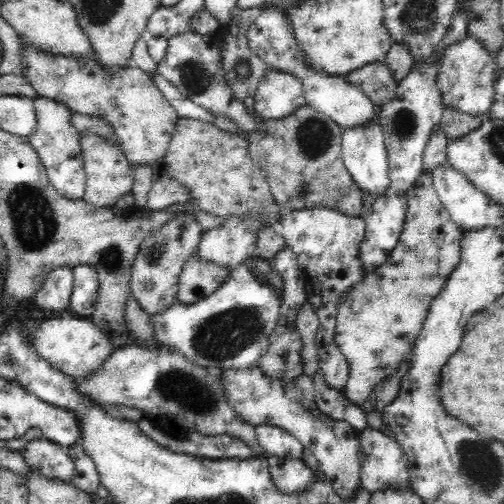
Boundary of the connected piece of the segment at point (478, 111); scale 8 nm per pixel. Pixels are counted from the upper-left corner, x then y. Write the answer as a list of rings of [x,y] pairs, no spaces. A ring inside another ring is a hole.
[[[472,35],[446,48],[436,74],[436,81],[442,93],[442,107],[452,107],[472,116],[488,114],[494,98],[494,84],[498,77],[498,74],[494,74],[496,58],[494,53],[490,53],[484,47],[484,43]]]

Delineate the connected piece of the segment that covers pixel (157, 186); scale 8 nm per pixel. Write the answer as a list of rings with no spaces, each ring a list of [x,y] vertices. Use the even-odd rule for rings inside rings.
[[[165,157],[150,165],[152,168],[152,186],[147,195],[147,210],[160,211],[176,202],[188,202],[190,191],[176,178],[170,177],[164,169]]]

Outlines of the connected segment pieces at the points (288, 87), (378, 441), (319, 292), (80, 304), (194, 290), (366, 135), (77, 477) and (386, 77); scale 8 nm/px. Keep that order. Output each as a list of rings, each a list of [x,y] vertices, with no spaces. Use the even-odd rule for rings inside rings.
[[[276,69],[258,83],[253,98],[255,113],[263,119],[278,120],[305,105],[300,80]]]
[[[367,427],[359,432],[360,450],[364,451],[361,458],[360,484],[366,492],[372,494],[376,489],[385,489],[386,485],[392,485],[394,489],[408,487],[409,484],[409,460],[400,448],[400,445],[381,430]]]
[[[317,206],[288,211],[279,224],[286,245],[298,259],[299,275],[304,279],[307,302],[313,306],[319,318],[315,338],[320,358],[318,372],[328,386],[342,390],[347,384],[350,366],[335,343],[336,313],[342,296],[364,278],[360,263],[360,244],[365,238],[365,220],[359,216],[346,215],[332,207]]]
[[[86,264],[73,267],[73,290],[70,298],[71,312],[90,318],[95,310],[99,289],[98,269]]]
[[[194,252],[186,262],[179,276],[177,301],[190,306],[198,300],[214,295],[222,282],[230,278],[231,269],[214,262],[201,260],[198,252]]]
[[[368,122],[364,125],[346,127],[342,129],[341,149],[342,160],[346,170],[362,189],[362,193],[370,192],[376,197],[381,195],[390,184],[388,178],[388,153],[385,149],[385,138],[382,127],[377,122]]]
[[[81,441],[72,444],[66,450],[74,461],[75,470],[72,478],[74,485],[94,497],[98,486],[100,486],[99,474],[94,461],[86,454]]]
[[[384,60],[367,64],[348,73],[346,80],[363,90],[364,94],[380,107],[395,95],[398,86]]]

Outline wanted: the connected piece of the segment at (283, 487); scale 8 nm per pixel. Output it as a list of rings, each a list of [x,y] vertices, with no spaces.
[[[269,456],[270,477],[282,493],[301,493],[314,478],[312,469],[303,459]]]

